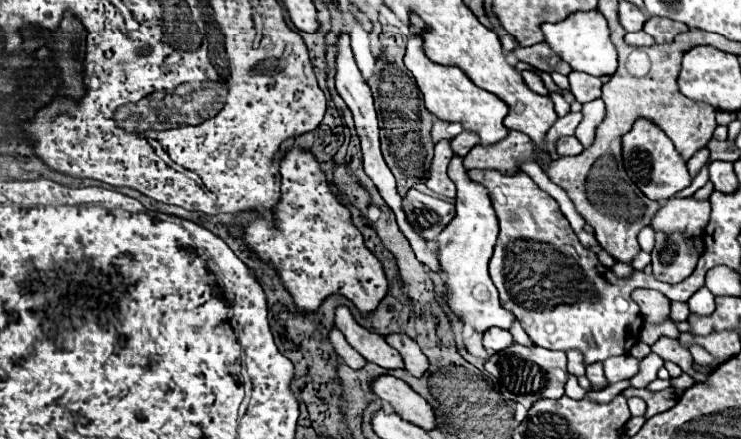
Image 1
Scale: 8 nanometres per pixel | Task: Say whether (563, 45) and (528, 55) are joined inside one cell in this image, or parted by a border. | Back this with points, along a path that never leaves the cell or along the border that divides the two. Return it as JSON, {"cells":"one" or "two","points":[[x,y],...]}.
{"cells":"two","points":[[545,41],[551,47],[551,50],[554,50],[555,54],[559,55],[561,60],[564,60],[571,66],[572,71]]}

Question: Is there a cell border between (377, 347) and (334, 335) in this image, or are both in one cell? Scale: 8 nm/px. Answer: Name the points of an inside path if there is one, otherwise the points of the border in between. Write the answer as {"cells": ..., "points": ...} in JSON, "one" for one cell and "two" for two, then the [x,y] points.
{"cells":"two","points":[[335,327],[343,333],[345,340],[368,363]]}

